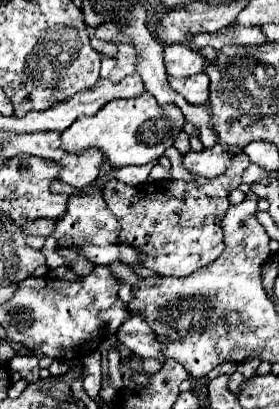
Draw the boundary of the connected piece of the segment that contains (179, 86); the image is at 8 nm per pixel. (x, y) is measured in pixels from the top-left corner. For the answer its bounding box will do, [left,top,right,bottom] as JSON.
[168,74,208,104]

